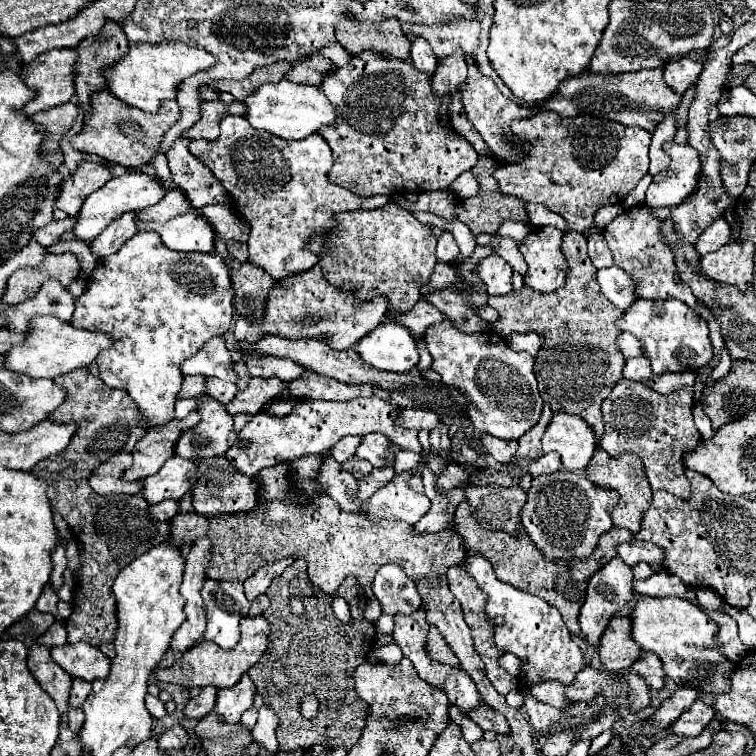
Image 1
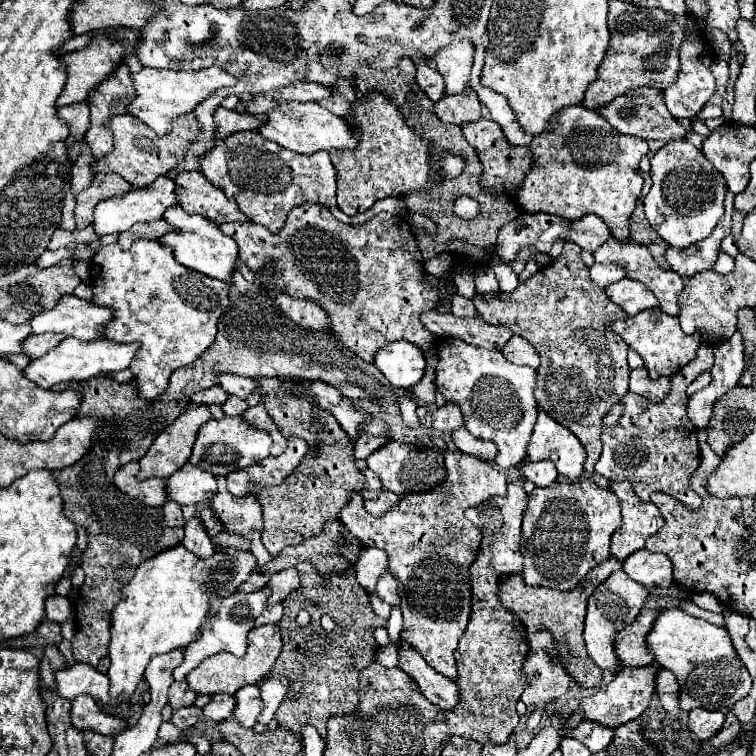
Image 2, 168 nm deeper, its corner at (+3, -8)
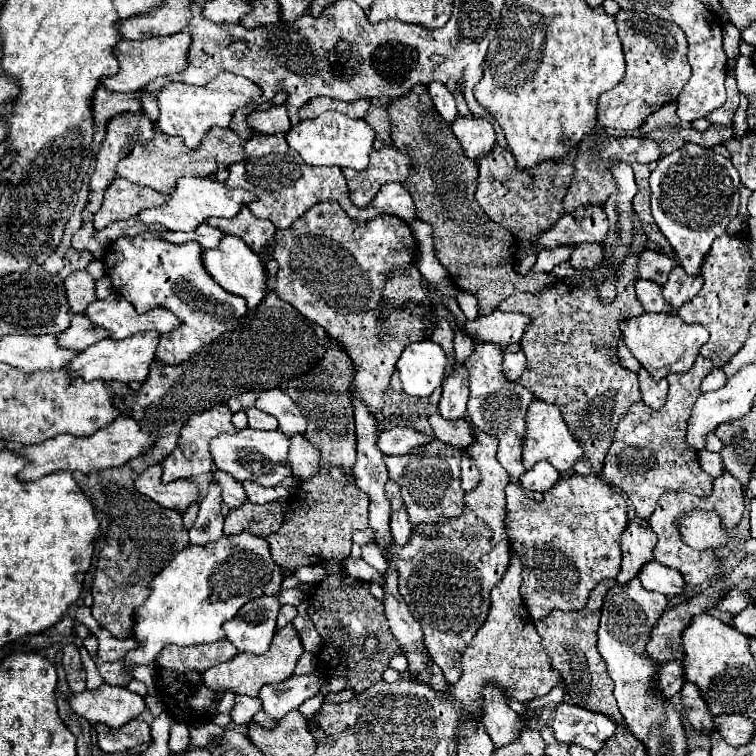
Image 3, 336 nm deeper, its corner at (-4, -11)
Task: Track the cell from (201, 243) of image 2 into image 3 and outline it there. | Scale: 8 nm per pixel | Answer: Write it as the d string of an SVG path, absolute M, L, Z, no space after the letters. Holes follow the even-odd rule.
M224 235L220 247L204 251L202 259L204 259L206 271L218 281L218 285L222 285L228 293L244 297L248 301L248 309L258 307L258 303L266 297L266 291L268 291L266 267L258 259L258 255L254 251L250 251L250 247L246 247L246 243L242 243L242 239L238 239L234 235Z

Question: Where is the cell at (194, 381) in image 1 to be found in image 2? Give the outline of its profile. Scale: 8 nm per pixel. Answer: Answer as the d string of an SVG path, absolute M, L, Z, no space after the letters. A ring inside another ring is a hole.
M219 386L191 394L191 402L195 404L223 404L223 400L227 400L227 392L223 392L223 388Z

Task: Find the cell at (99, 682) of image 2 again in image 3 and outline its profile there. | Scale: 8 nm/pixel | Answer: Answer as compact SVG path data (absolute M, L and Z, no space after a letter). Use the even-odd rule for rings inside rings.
M102 685L94 691L76 693L70 697L68 703L76 715L90 723L92 733L94 727L100 723L108 727L122 727L146 709L146 703L140 695L130 693L126 687L112 685Z

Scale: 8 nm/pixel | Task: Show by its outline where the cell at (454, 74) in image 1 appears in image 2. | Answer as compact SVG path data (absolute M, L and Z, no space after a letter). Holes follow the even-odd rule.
M467 86L467 92L461 92L459 96L443 94L441 100L435 102L435 114L449 124L467 124L481 118L481 106L479 98L473 92L473 88Z

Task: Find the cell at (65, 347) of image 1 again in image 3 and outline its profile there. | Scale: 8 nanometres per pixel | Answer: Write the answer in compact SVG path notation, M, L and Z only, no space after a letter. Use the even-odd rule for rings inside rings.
M146 331L146 333L138 333L132 337L126 337L122 341L114 341L114 339L104 339L100 343L90 345L86 351L78 353L68 365L66 369L72 369L72 377L82 377L84 381L94 381L94 379L102 379L102 381L120 381L120 383L144 383L146 375L150 373L150 365L156 357L156 347L158 347L158 339L160 333L158 331Z

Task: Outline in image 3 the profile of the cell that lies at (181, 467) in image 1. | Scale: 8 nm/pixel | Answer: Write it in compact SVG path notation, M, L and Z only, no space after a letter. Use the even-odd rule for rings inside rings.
M216 471L214 473L214 479L220 483L222 487L222 499L224 499L224 505L228 505L230 509L236 509L240 507L242 503L246 503L246 491L242 487L242 483L238 479L234 479L232 475L226 475L222 471Z

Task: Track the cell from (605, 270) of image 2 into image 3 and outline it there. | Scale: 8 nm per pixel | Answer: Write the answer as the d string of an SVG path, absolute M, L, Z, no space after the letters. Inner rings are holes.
M644 251L640 255L638 275L642 279L650 279L650 281L656 281L656 283L664 285L668 275L670 275L670 271L674 271L674 267L678 267L678 261L674 257L668 257L664 253Z

